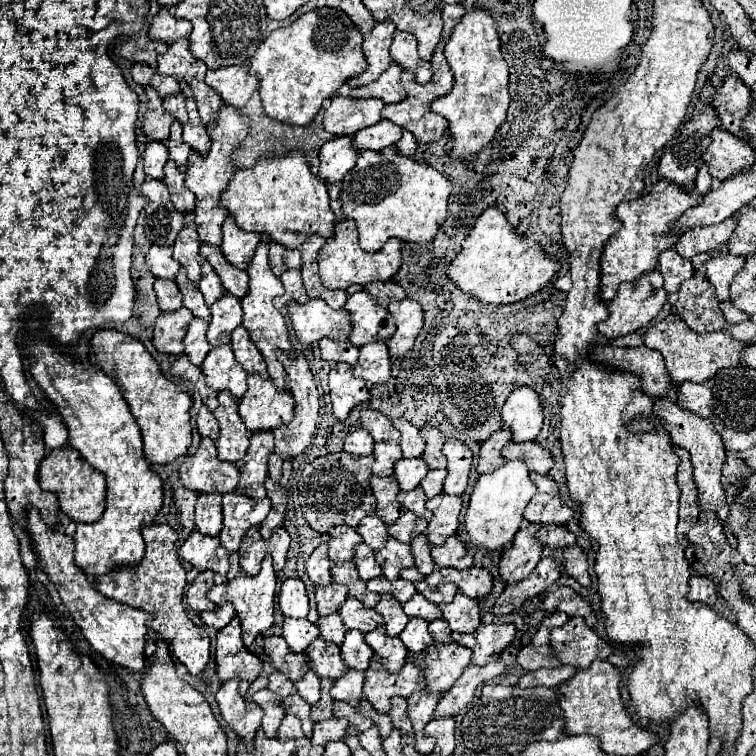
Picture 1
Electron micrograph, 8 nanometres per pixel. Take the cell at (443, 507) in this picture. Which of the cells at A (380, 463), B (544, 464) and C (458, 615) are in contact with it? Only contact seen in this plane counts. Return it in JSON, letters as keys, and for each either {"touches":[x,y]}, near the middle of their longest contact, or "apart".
{"A":"apart","B":"apart","C":"apart"}

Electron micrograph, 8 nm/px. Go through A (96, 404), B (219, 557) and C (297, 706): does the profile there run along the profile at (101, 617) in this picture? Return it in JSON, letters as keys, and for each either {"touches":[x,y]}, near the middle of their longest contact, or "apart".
{"A":{"touches":[74,559]},"B":"apart","C":"apart"}

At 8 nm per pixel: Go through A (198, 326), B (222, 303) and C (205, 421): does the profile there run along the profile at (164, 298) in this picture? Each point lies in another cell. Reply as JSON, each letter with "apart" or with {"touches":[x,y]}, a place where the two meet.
{"A":"apart","B":"apart","C":"apart"}

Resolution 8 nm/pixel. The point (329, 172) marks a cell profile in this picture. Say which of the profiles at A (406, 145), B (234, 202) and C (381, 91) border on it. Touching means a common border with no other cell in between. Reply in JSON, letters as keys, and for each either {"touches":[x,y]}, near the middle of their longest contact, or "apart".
{"A":"apart","B":{"touches":[320,177]},"C":"apart"}

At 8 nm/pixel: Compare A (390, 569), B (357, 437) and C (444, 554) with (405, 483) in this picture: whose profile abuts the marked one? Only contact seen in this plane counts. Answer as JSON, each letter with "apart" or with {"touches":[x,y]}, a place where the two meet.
{"A":"apart","B":"apart","C":"apart"}

